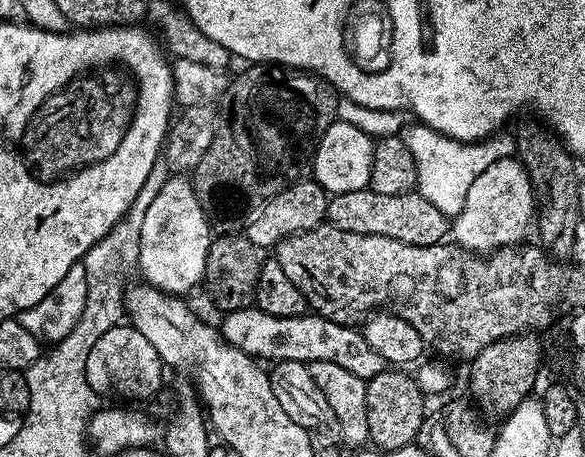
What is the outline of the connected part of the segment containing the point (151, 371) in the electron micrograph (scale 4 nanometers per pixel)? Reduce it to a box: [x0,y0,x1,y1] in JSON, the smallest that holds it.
[85,324,165,398]

